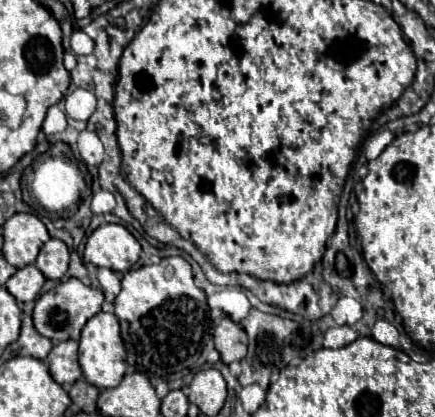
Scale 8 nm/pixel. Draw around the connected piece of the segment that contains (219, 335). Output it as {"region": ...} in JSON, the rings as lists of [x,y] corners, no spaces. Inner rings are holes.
{"region":[[[227,316],[217,324],[213,340],[215,340],[215,348],[219,350],[221,360],[225,364],[231,364],[235,360],[243,360],[247,356],[245,330]]]}

